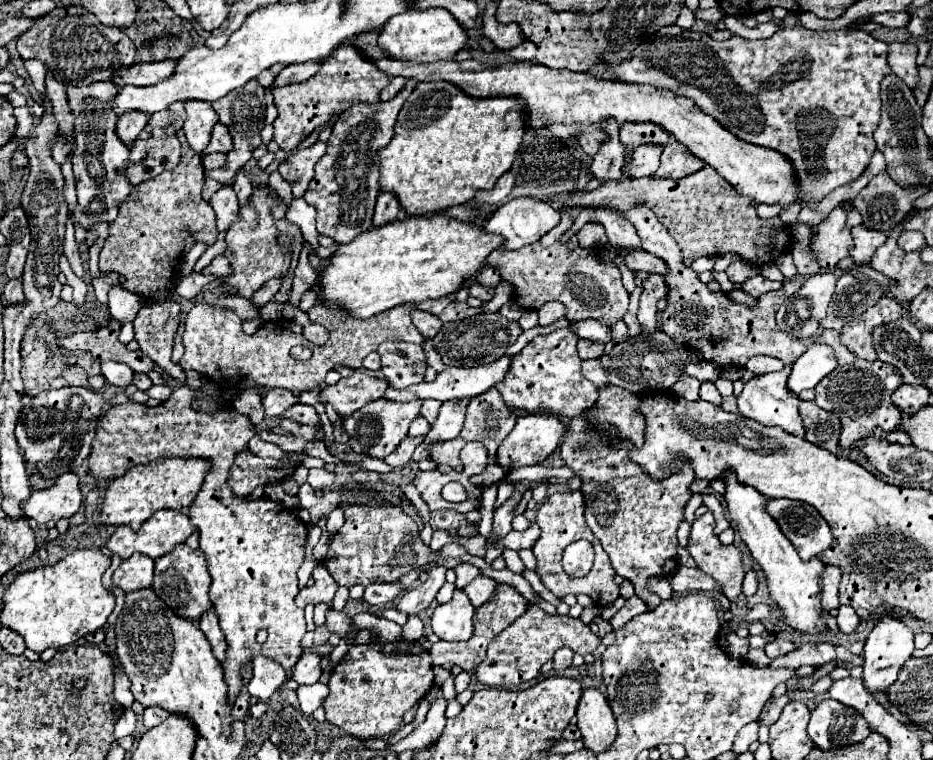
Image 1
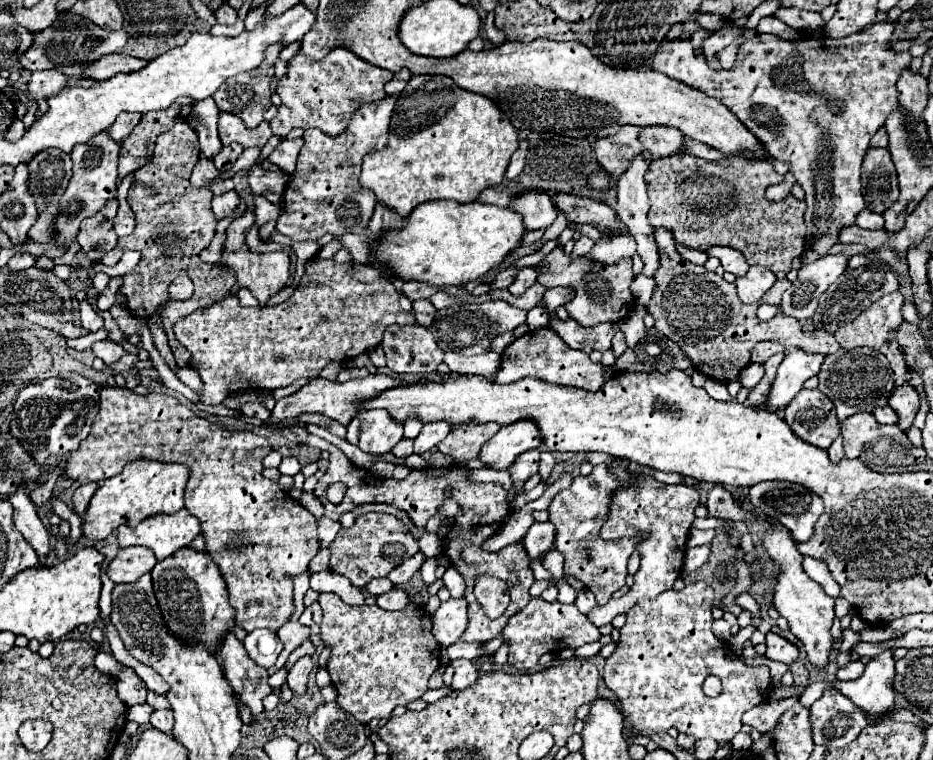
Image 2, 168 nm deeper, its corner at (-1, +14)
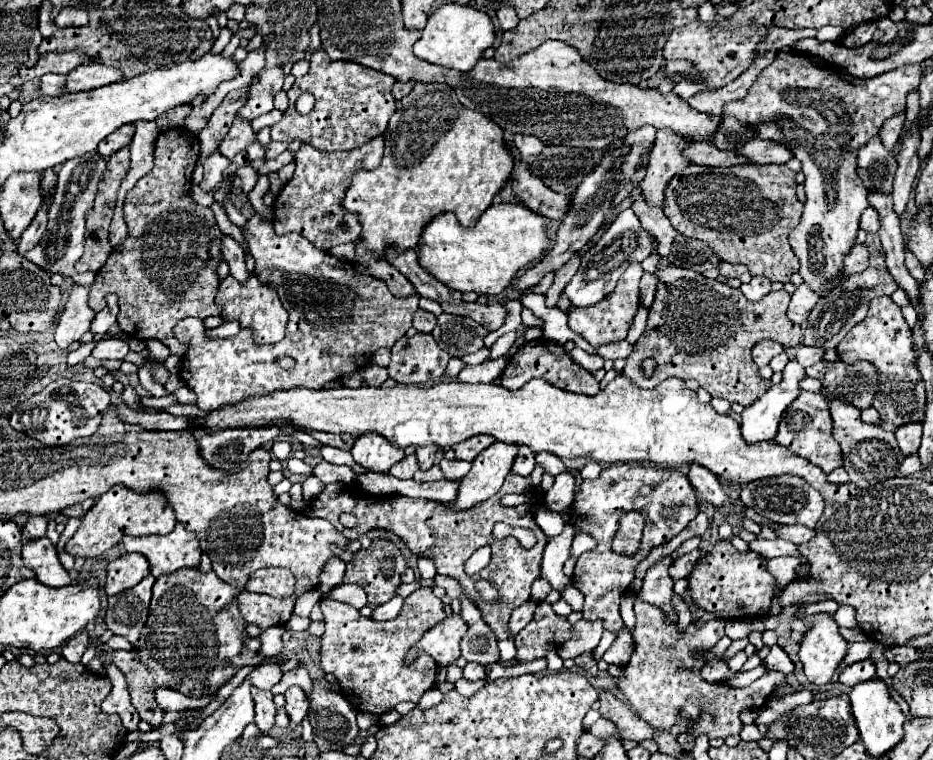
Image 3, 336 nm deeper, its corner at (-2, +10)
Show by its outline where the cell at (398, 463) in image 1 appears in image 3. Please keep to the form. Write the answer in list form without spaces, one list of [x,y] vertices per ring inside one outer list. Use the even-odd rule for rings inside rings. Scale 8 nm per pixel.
[[[410,454],[410,456],[406,456],[404,460],[396,462],[396,464],[390,468],[390,474],[392,474],[392,476],[396,476],[396,478],[400,478],[400,480],[408,480],[408,478],[412,478],[412,476],[414,476],[414,472],[416,472],[416,470],[418,470],[416,456],[414,456],[414,454]]]

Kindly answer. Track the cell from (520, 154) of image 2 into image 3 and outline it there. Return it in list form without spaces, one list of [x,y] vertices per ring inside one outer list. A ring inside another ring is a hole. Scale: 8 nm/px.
[[[516,134],[514,136],[514,146],[520,152],[520,160],[526,164],[532,164],[536,160],[536,156],[542,152],[544,142],[534,138],[534,136],[526,136],[526,134]]]

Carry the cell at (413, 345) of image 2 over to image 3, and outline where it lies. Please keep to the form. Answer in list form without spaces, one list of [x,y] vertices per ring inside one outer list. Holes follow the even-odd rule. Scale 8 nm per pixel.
[[[424,332],[398,338],[392,348],[388,374],[400,384],[424,384],[444,376],[450,354],[438,348],[434,338]]]

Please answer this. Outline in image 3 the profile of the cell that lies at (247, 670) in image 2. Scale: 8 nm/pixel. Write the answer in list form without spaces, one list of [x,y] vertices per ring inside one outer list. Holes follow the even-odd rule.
[[[252,686],[252,700],[256,704],[254,722],[262,732],[268,732],[274,726],[274,716],[276,716],[276,706],[272,702],[272,692],[262,692],[256,686]]]

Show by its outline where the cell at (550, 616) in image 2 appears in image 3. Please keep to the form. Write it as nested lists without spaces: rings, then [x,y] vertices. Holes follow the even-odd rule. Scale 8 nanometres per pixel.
[[[548,602],[536,604],[534,618],[518,632],[514,644],[518,662],[532,662],[546,658],[550,650],[558,650],[564,642],[574,638],[574,626],[568,618],[558,616]]]

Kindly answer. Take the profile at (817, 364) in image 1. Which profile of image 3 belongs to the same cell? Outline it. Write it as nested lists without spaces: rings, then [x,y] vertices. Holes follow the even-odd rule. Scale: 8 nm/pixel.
[[[790,360],[782,372],[782,382],[774,384],[764,396],[744,408],[742,436],[748,442],[770,440],[778,432],[778,424],[786,408],[800,394],[800,380],[806,376],[798,360]]]

